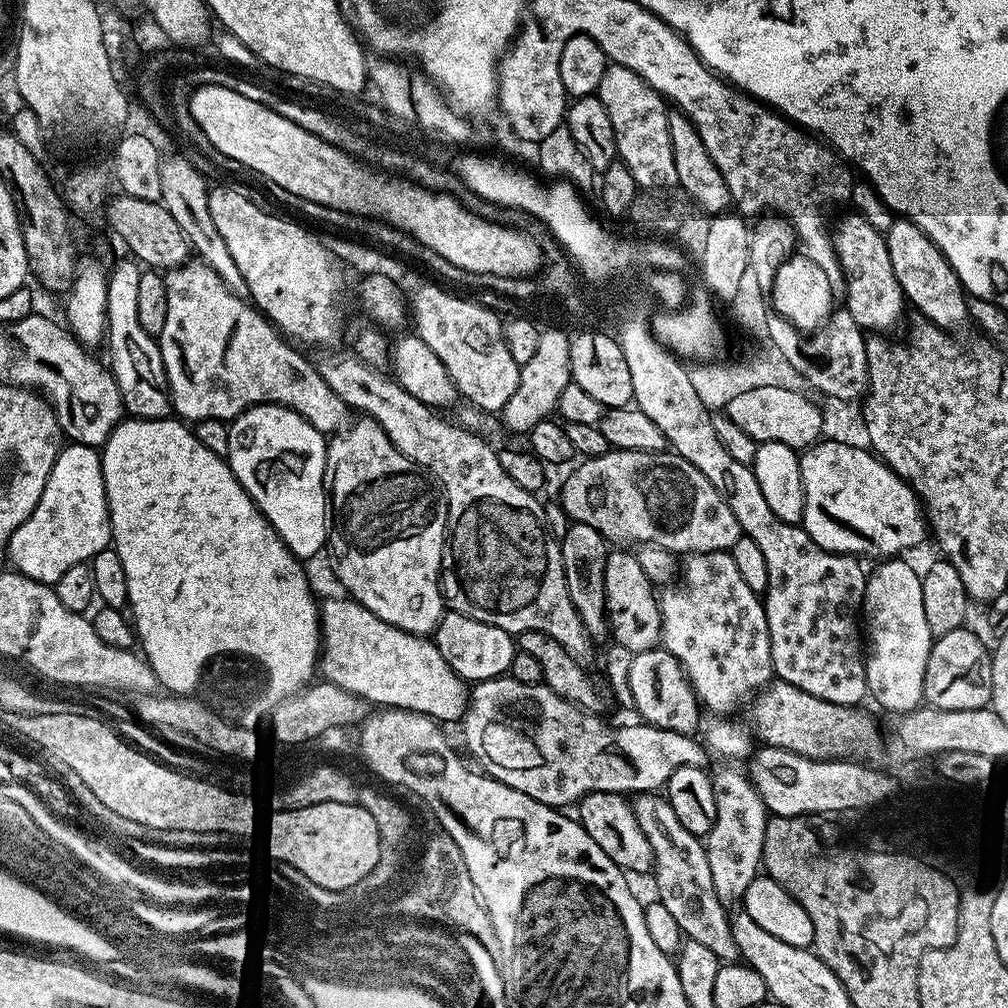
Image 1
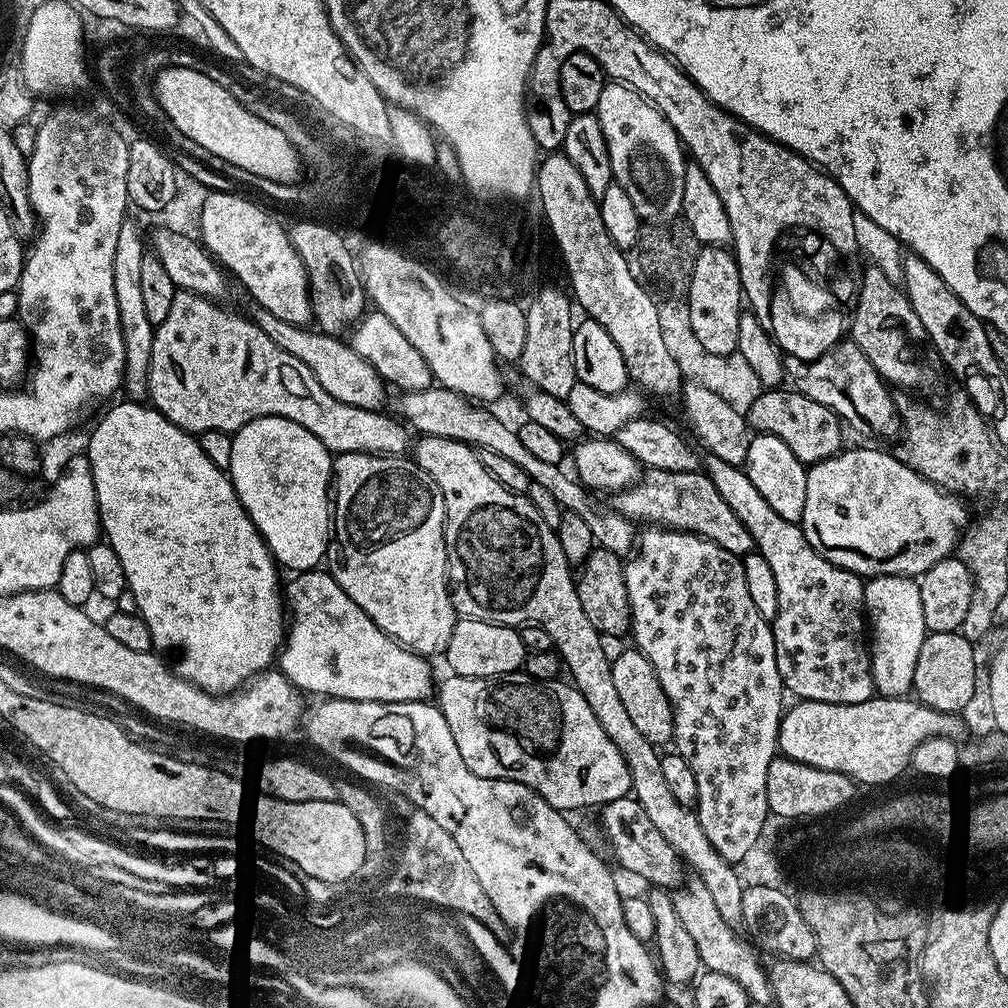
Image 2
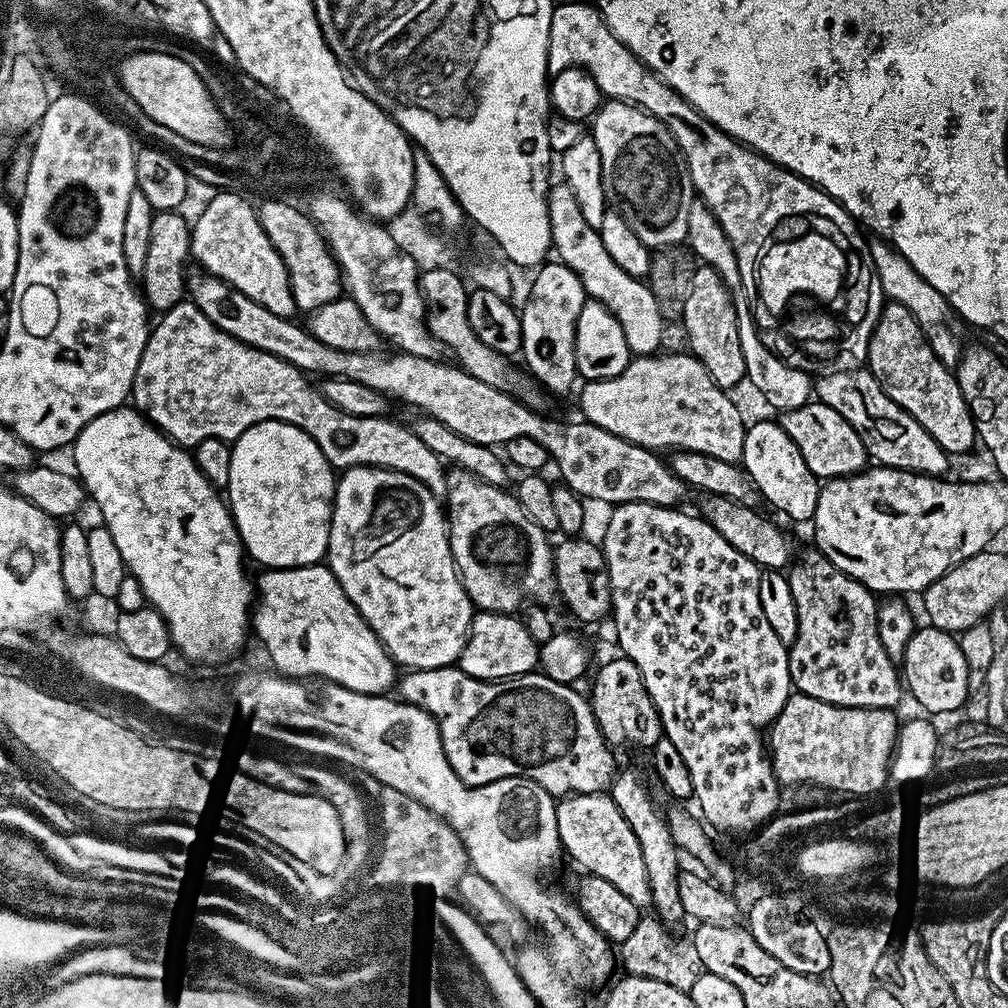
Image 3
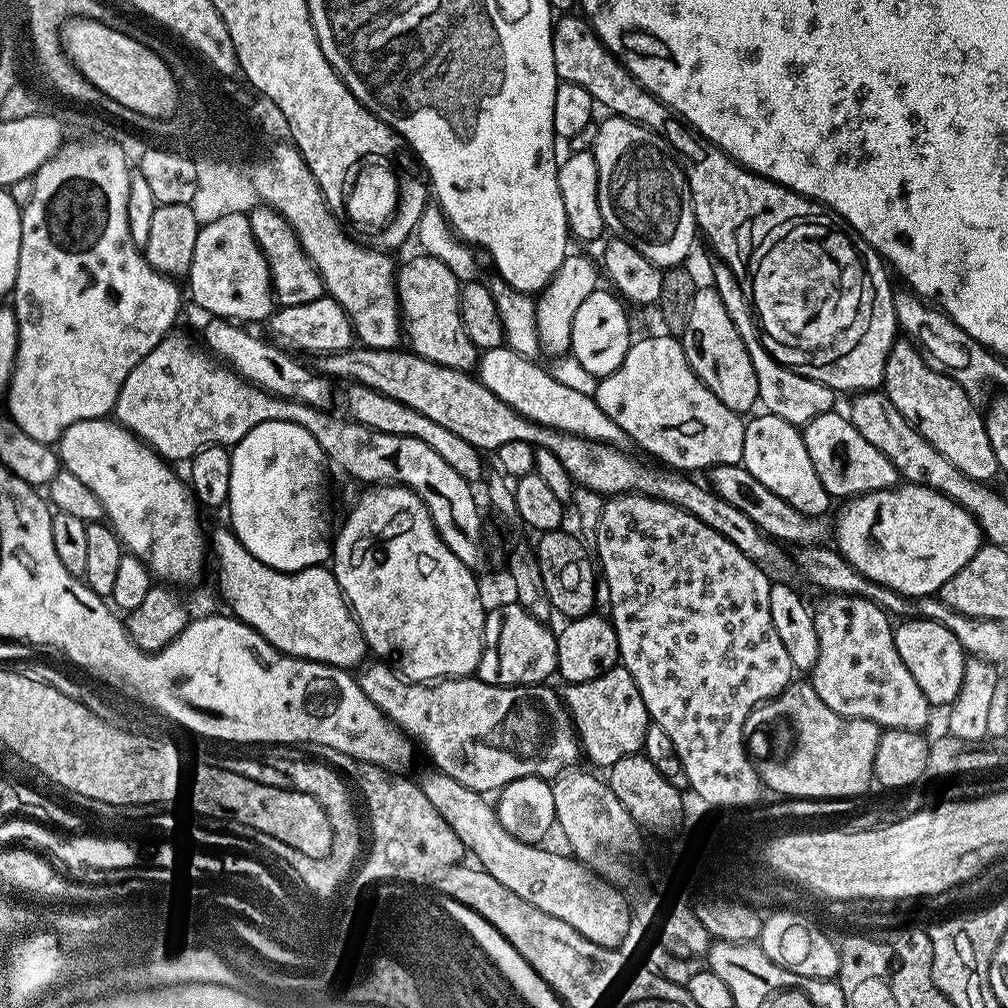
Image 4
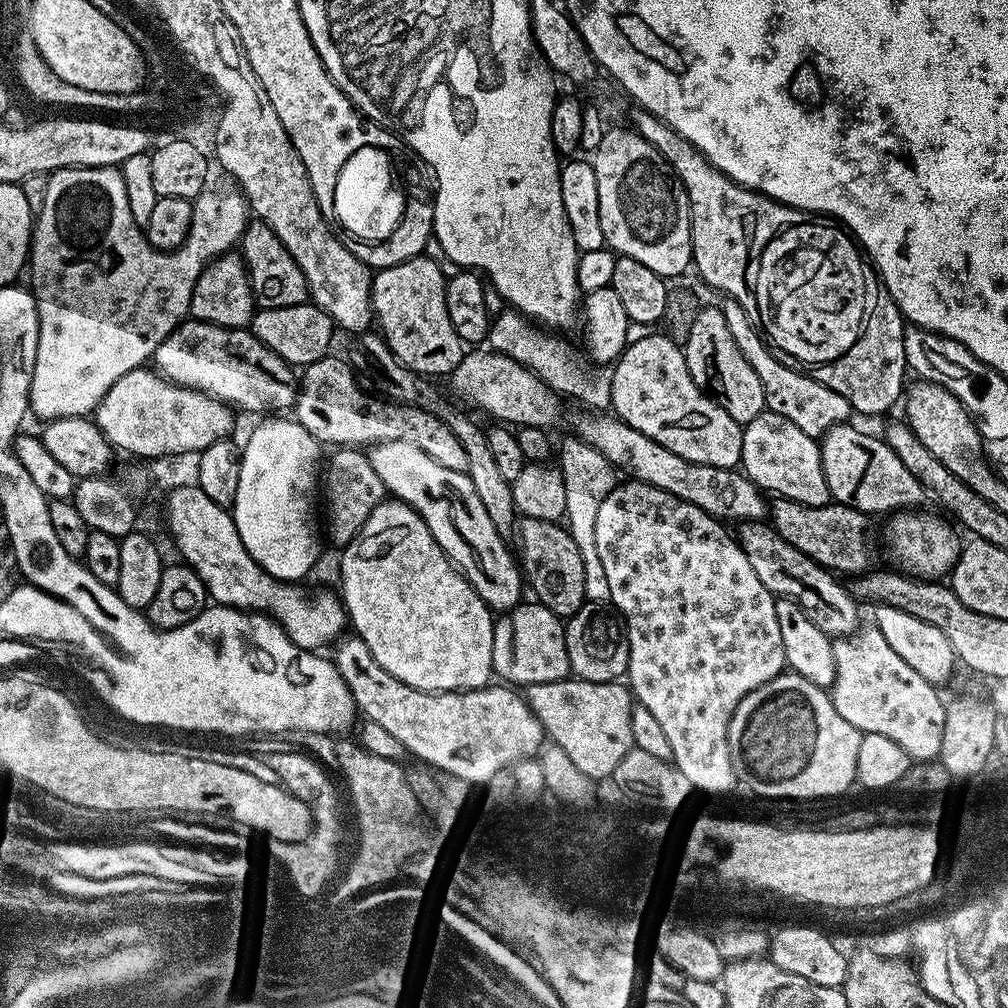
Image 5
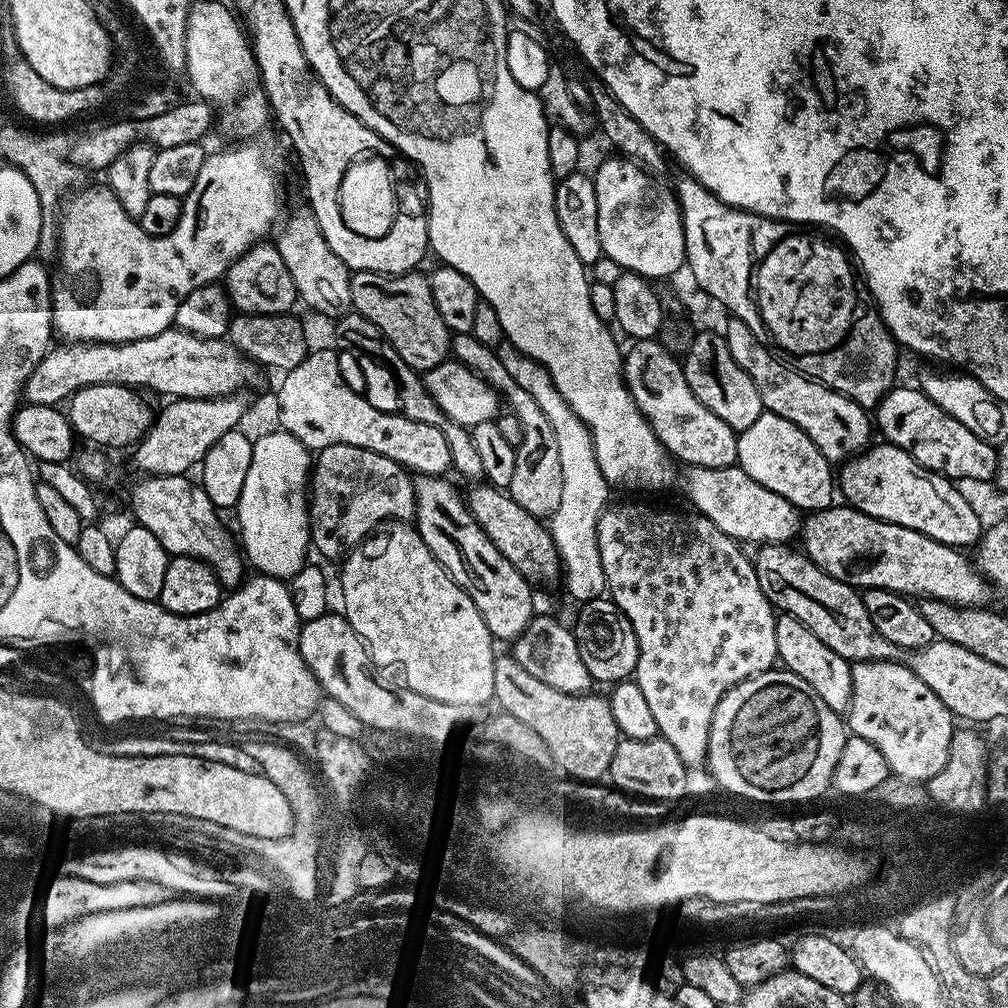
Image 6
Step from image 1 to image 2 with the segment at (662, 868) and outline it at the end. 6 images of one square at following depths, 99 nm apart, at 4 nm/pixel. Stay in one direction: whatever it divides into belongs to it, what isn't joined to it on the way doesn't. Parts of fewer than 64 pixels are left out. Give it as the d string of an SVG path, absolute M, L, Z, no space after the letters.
M699 882L691 884L679 889L672 896L672 901L678 910L678 918L682 918L682 926L686 926L690 938L694 938L694 944L698 946L701 965L707 971L726 974L734 978L734 982L738 982L738 986L746 990L748 999L753 1005L768 1003L771 1005L774 993L770 972L766 964L764 968L759 954L752 949L753 941L743 940L739 936L741 933L731 928L722 918L722 914L718 914L718 906L714 906L714 898L710 896L710 890L704 884Z

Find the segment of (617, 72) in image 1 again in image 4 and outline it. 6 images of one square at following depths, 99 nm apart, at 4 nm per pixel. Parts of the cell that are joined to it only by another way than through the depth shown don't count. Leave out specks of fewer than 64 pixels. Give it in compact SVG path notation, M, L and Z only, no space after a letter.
M613 114L601 122L600 129L595 129L590 151L598 166L598 210L602 210L605 229L613 237L630 242L630 246L646 254L661 270L683 265L692 252L692 243L698 240L698 229L688 175L673 147L644 124Z

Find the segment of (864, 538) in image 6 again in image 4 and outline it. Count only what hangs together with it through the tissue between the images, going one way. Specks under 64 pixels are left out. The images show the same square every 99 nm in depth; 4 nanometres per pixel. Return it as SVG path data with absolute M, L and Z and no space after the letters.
M743 463L739 464L723 464L722 466L714 466L707 469L707 483L713 492L726 502L730 502L730 506L738 506L738 510L742 510L742 514L746 514L746 518L750 518L750 522L754 522L754 526L758 526L766 535L772 537L777 542L785 542L792 544L791 546L803 546L805 544L821 544L830 536L830 524L827 519L818 516L807 516L798 510L794 510L794 506L790 506L790 502L786 502L786 498L778 498L778 494L774 494L774 490L766 490L766 486L762 486L762 482L758 482L758 478L754 478L754 474L750 474L750 470L746 470Z

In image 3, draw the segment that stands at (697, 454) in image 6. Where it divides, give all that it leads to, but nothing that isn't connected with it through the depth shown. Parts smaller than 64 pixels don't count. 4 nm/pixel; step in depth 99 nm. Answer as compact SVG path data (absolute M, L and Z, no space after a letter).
M665 351L663 354L632 358L617 377L590 380L579 385L580 412L587 423L602 426L618 438L640 444L644 448L668 448L682 452L710 454L722 462L740 464L744 458L745 426L739 409L731 402L729 393L710 378L706 366L687 351Z

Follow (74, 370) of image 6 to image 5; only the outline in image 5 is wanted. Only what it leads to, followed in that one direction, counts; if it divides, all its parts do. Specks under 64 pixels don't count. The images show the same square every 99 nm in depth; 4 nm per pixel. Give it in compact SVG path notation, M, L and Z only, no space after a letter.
M185 319L158 346L158 350L151 358L155 371L183 388L192 388L215 400L231 406L241 408L244 412L264 412L260 414L280 414L283 408L291 409L296 402L298 391L298 376L293 365L287 364L281 356L274 354L252 335L248 328L223 328L217 324L207 324L201 320Z

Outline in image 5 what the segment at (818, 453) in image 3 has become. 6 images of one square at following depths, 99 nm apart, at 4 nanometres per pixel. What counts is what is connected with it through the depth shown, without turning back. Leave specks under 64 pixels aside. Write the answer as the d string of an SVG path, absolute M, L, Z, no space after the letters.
M848 422L835 424L819 441L822 474L826 478L829 497L837 504L845 504L865 514L873 514L872 512L891 514L923 505L920 503L923 502L924 496L926 497L926 489L918 482L918 478L914 478L914 474L910 474L910 470L906 470L906 466L902 466L902 458L898 458L898 454L890 450L888 441L879 435L876 437L868 432L859 432L850 425Z

